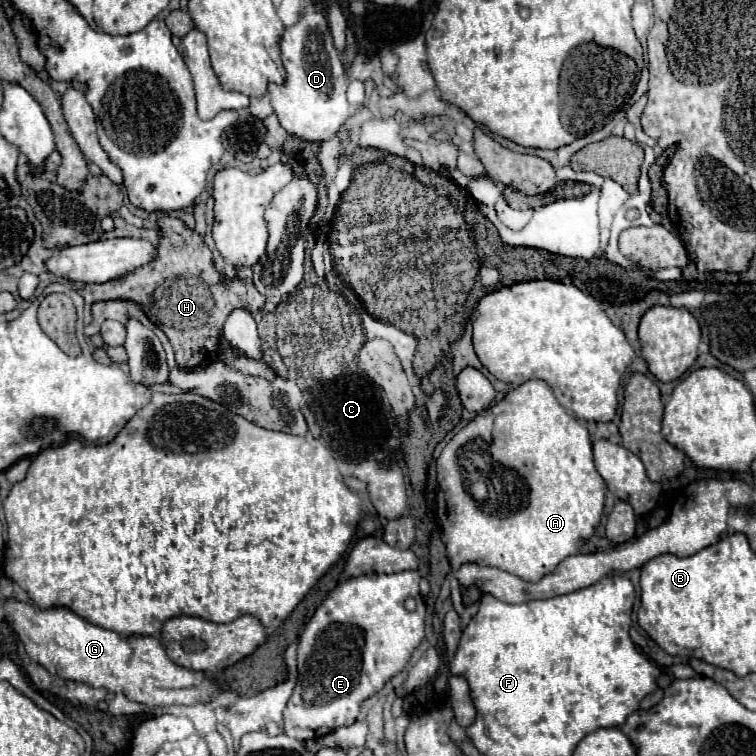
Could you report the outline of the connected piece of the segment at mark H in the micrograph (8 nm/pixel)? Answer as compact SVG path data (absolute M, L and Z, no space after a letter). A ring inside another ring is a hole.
M163 216L161 218L161 242L159 242L159 252L157 258L139 268L139 272L131 272L131 276L123 276L119 280L111 280L107 284L85 284L85 288L81 288L81 296L85 298L85 320L91 320L91 304L95 302L103 302L103 300L131 300L135 304L139 304L143 308L143 312L147 314L147 318L153 324L159 324L159 328L165 332L165 336L169 338L173 350L175 350L175 360L177 366L181 370L195 370L201 366L211 364L217 354L219 354L219 338L223 334L223 324L229 318L229 314L235 308L245 308L251 314L263 310L265 306L265 296L257 292L257 288L253 286L251 280L241 280L237 282L223 276L215 264L213 264L213 254L209 250L209 246L203 242L203 238L195 232L185 228L185 224L177 218L169 218Z

